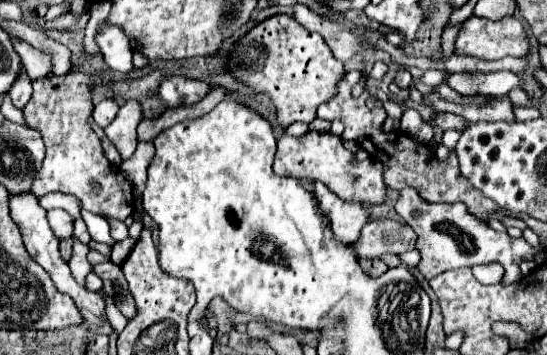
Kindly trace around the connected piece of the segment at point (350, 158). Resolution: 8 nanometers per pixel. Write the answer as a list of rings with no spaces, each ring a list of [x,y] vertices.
[[[309,131],[301,137],[283,135],[277,141],[277,153],[273,171],[281,177],[297,177],[297,179],[313,179],[325,183],[335,195],[351,203],[371,203],[381,205],[387,199],[387,185],[383,181],[383,163],[379,159],[355,161],[355,153],[343,147],[343,139],[333,133]]]

